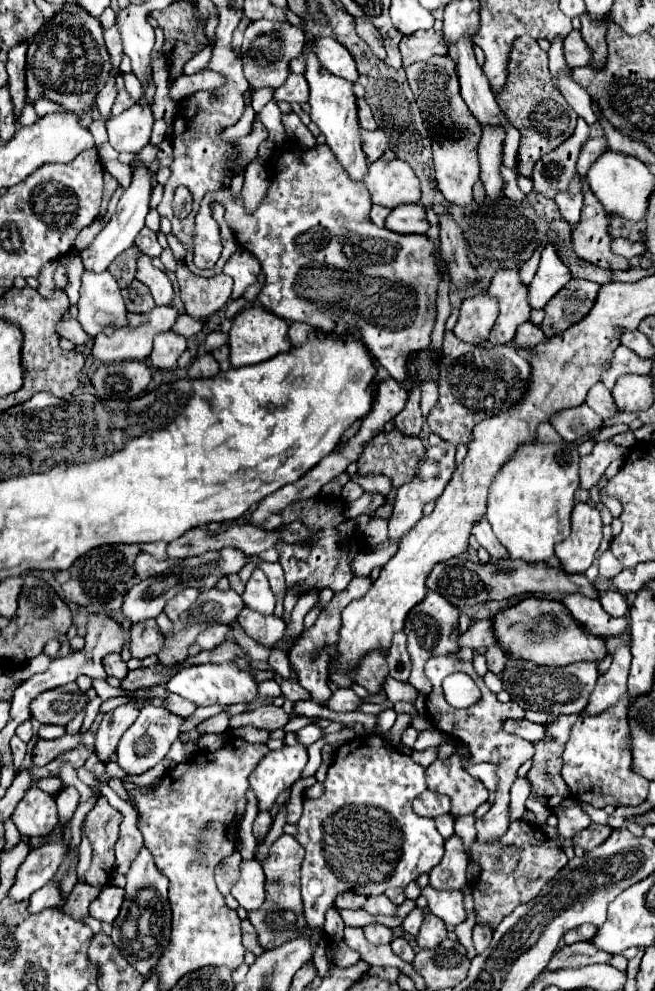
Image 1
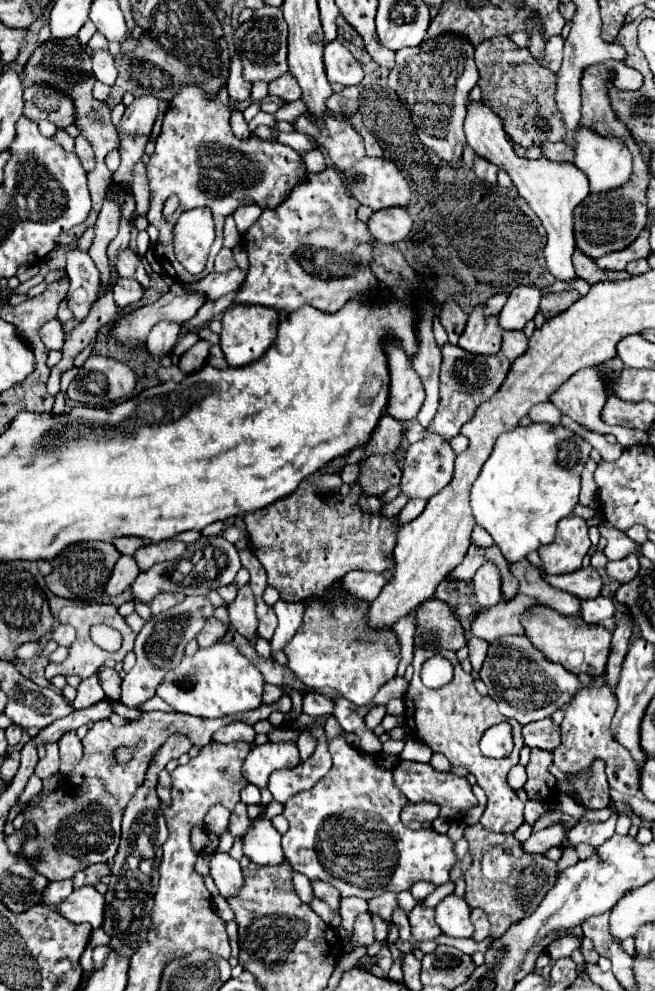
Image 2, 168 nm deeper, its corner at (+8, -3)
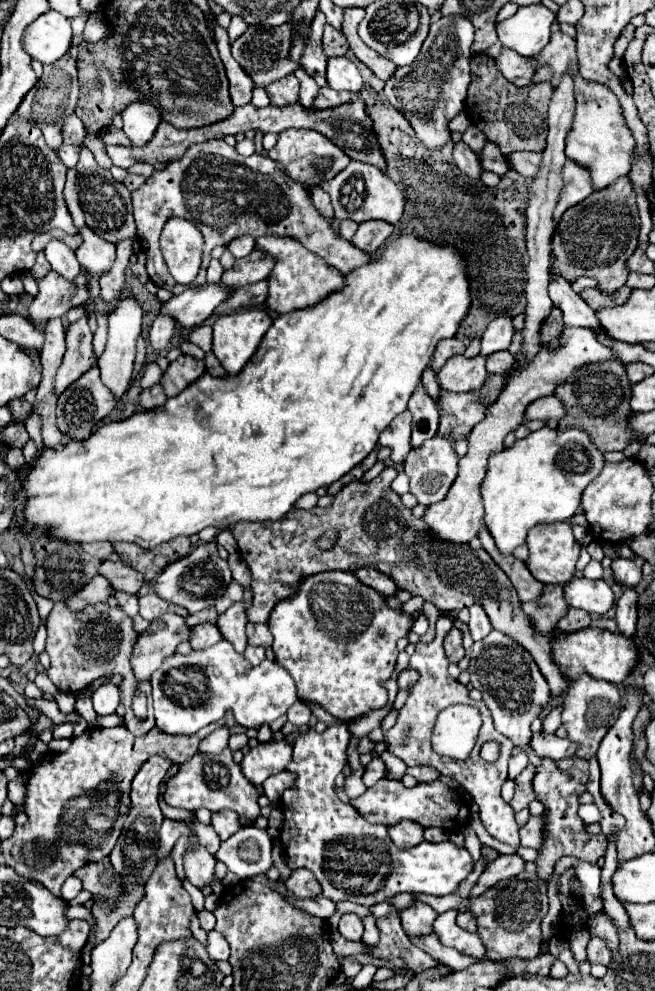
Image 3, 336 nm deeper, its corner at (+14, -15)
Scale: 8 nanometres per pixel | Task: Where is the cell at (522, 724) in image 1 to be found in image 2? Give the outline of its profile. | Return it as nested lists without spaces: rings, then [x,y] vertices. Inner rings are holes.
[[[550,716],[538,722],[526,724],[522,734],[524,734],[524,742],[530,748],[542,748],[542,750],[554,752],[554,748],[560,746],[560,726],[554,724]]]

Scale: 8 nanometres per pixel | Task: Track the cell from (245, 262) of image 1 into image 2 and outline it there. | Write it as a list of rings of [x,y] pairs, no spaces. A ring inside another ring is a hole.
[[[222,248],[216,256],[216,262],[214,262],[214,270],[216,272],[226,272],[226,270],[232,270],[236,266],[236,260],[232,256],[232,250],[228,248]]]

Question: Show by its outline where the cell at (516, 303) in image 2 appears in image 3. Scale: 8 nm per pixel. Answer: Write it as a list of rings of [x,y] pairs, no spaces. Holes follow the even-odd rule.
[[[500,316],[494,318],[488,328],[482,334],[482,356],[490,356],[492,352],[500,352],[500,350],[508,350],[512,336],[516,334],[516,328],[512,324],[512,316]]]

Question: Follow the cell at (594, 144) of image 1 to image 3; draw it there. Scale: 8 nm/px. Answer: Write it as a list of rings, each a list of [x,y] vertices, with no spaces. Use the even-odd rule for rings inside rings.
[[[516,152],[508,156],[510,166],[522,174],[524,178],[536,176],[536,168],[540,168],[540,154],[538,152]]]

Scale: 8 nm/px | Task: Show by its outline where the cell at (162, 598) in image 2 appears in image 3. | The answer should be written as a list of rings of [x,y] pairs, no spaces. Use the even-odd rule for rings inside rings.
[[[148,592],[146,596],[140,596],[140,616],[144,620],[152,622],[152,620],[160,618],[166,612],[174,612],[174,614],[180,614],[180,616],[188,616],[186,608],[176,606],[176,604],[170,604],[166,600],[160,600],[160,596],[156,596],[154,592]]]

